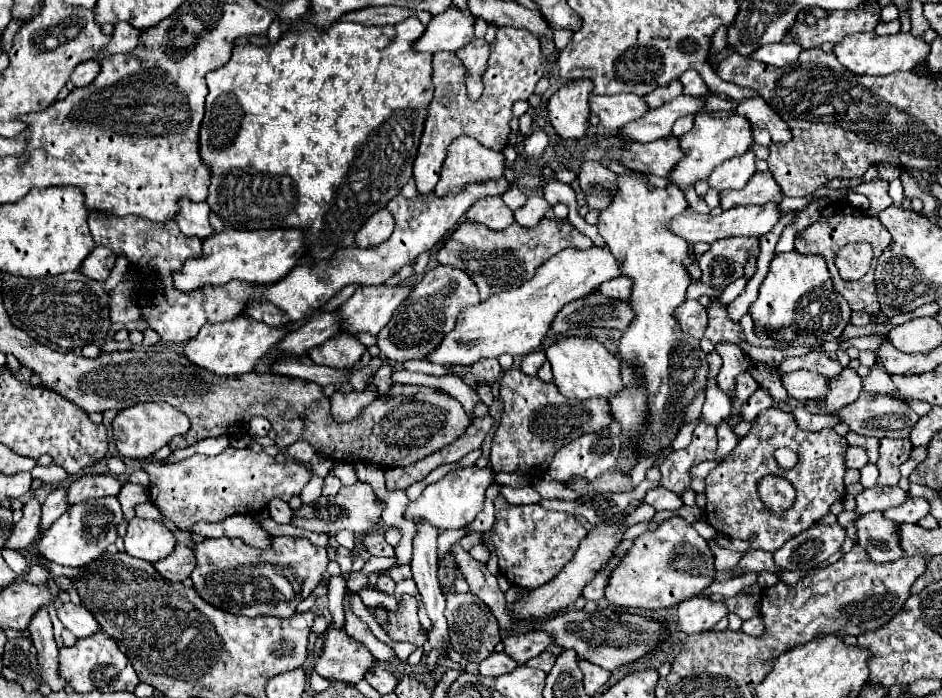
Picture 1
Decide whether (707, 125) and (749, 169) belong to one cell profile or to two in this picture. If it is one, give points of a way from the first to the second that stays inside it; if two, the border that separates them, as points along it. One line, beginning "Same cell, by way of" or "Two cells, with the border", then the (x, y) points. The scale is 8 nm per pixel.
Two cells, with the border (707, 179), (726, 160), (741, 156), (751, 149)

